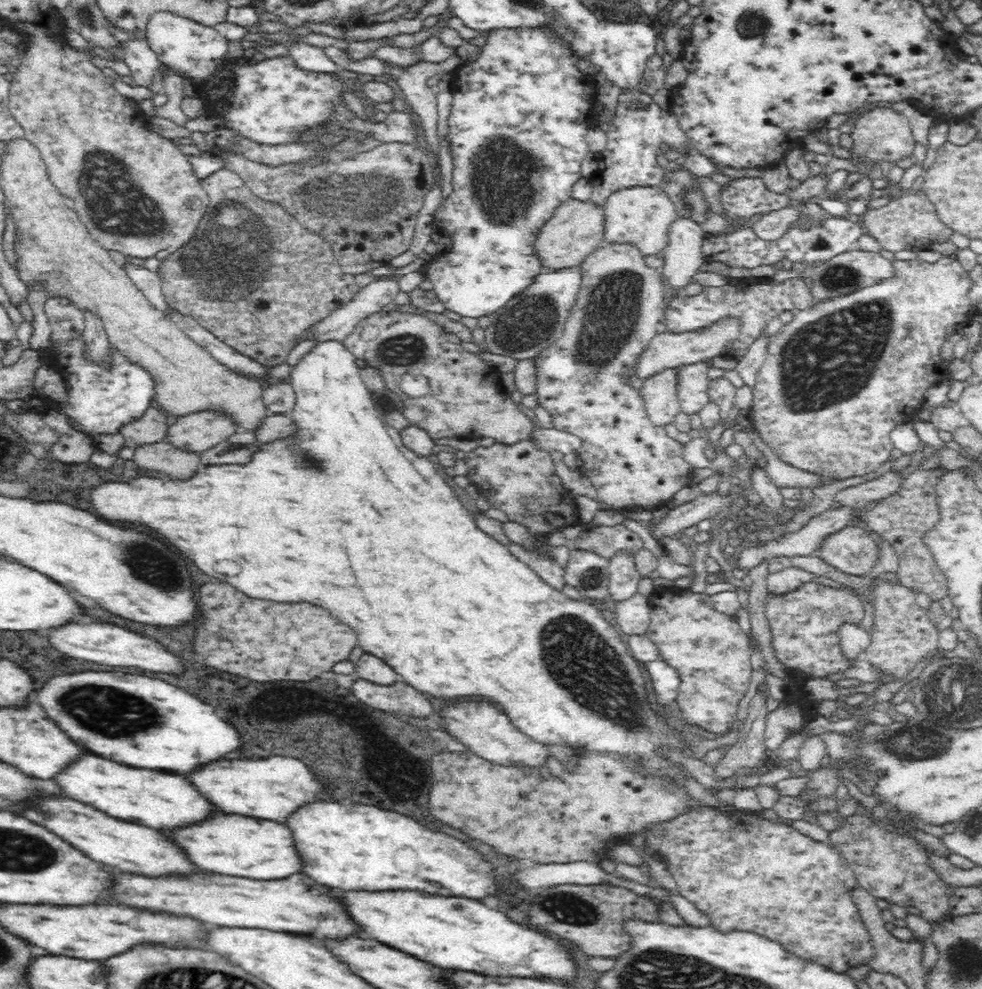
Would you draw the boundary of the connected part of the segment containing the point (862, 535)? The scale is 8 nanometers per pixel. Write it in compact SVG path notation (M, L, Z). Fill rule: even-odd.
M851 523L841 532L826 538L815 555L842 572L854 576L873 576L878 552L881 552L881 544L874 542L871 532Z

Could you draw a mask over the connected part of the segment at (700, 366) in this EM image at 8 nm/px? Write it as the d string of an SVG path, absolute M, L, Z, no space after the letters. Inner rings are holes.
M704 362L693 365L679 365L677 371L677 398L686 414L698 413L710 398L708 397L708 366Z

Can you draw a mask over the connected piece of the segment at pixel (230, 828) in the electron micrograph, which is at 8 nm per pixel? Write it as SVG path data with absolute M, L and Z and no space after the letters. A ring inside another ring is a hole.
M214 814L212 818L206 818L202 822L192 822L180 828L162 828L160 834L164 834L166 840L176 844L186 854L186 858L202 872L242 876L252 880L280 880L298 872L298 856L294 856L294 844L290 844L290 834L286 832L286 826L276 824L272 820L254 820L236 814Z

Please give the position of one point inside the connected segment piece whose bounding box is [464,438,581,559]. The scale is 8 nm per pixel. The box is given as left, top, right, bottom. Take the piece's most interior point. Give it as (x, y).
(519, 479)

